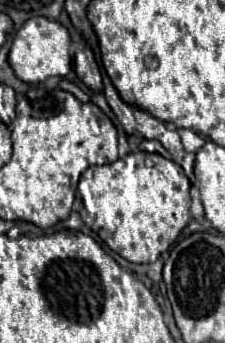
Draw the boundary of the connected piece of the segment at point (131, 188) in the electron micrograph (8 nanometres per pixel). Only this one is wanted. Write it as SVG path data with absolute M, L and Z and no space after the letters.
M131 152L111 164L92 166L82 175L77 185L72 211L81 215L87 228L97 232L97 236L119 256L129 262L155 262L181 234L189 222L189 178L183 168L161 154Z

